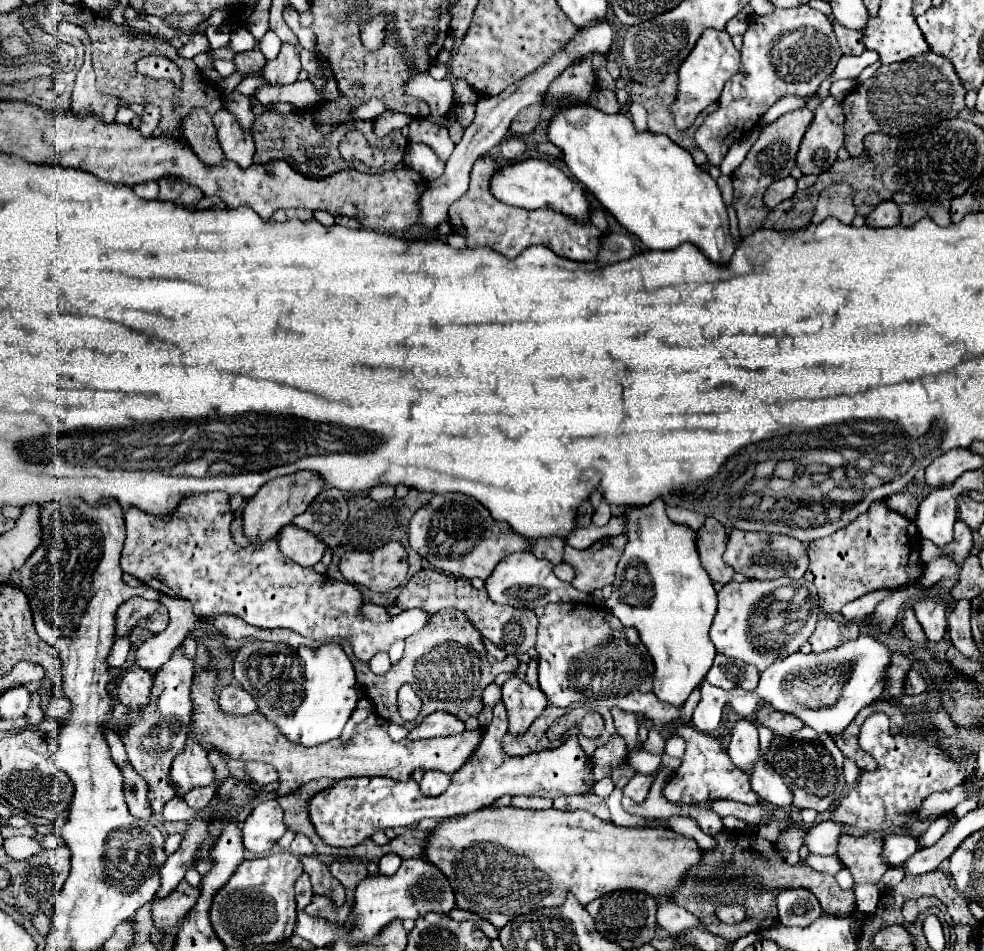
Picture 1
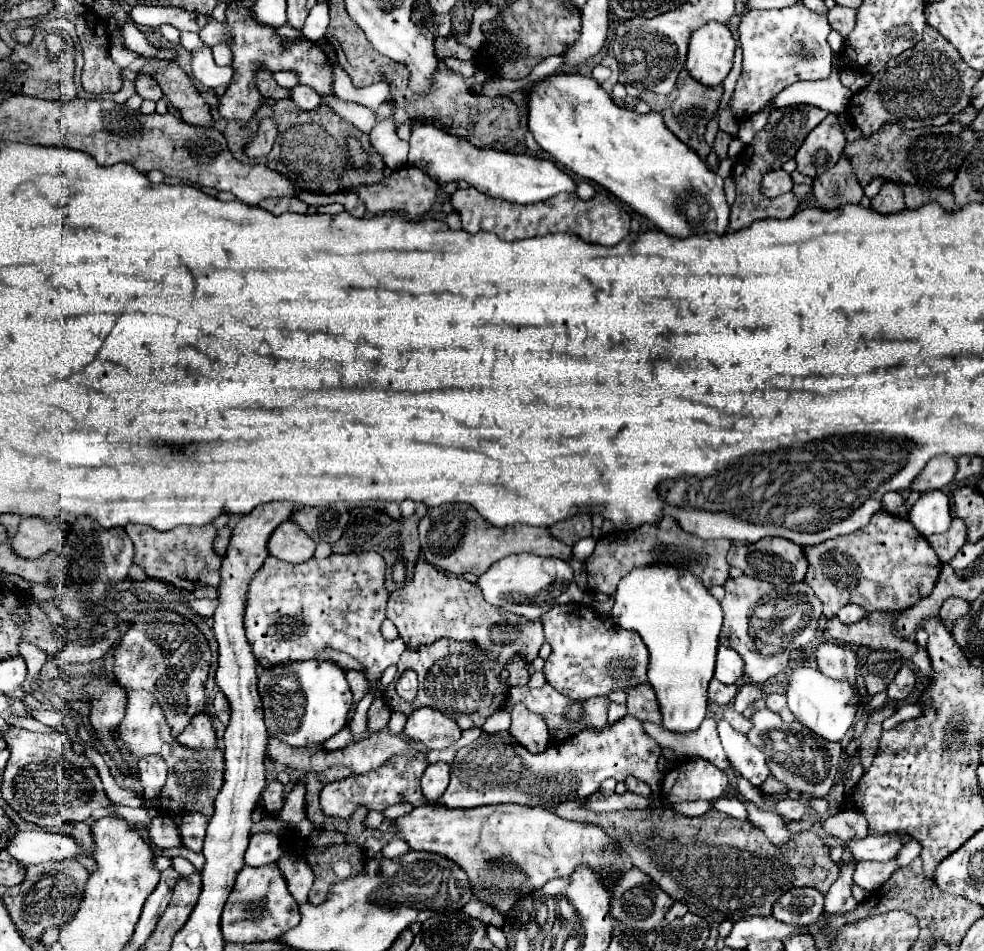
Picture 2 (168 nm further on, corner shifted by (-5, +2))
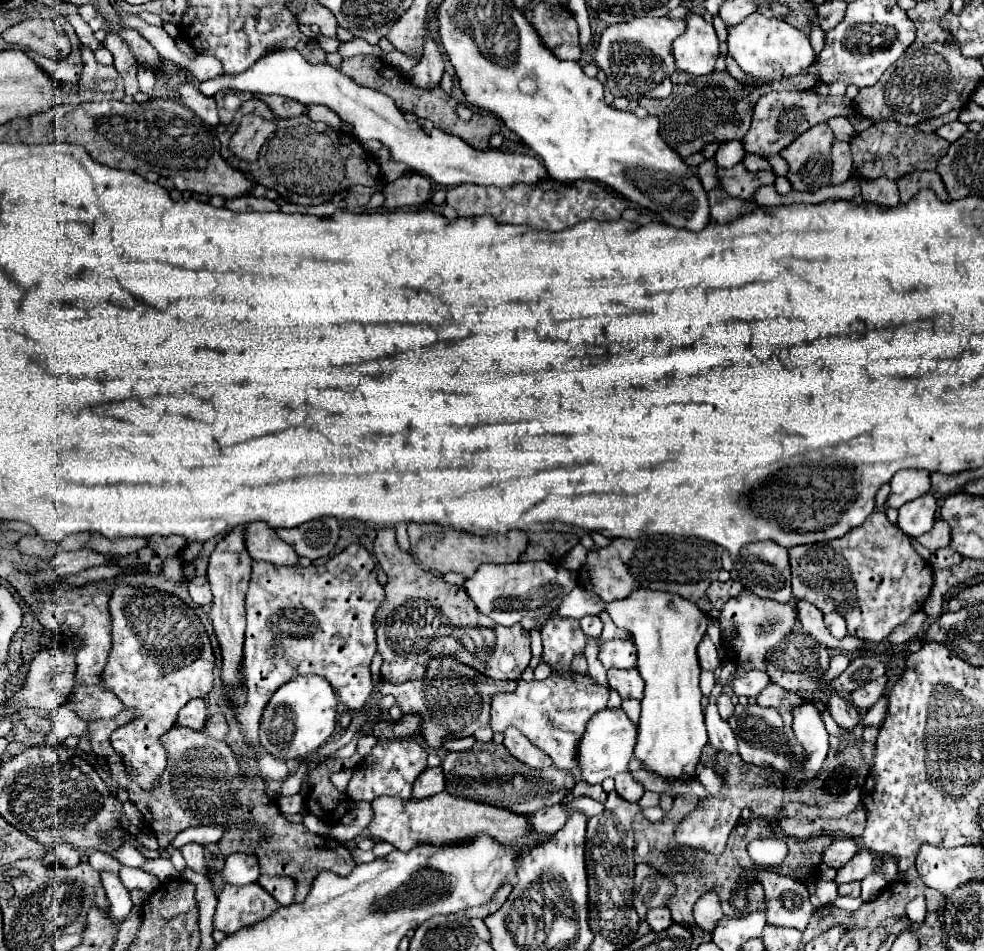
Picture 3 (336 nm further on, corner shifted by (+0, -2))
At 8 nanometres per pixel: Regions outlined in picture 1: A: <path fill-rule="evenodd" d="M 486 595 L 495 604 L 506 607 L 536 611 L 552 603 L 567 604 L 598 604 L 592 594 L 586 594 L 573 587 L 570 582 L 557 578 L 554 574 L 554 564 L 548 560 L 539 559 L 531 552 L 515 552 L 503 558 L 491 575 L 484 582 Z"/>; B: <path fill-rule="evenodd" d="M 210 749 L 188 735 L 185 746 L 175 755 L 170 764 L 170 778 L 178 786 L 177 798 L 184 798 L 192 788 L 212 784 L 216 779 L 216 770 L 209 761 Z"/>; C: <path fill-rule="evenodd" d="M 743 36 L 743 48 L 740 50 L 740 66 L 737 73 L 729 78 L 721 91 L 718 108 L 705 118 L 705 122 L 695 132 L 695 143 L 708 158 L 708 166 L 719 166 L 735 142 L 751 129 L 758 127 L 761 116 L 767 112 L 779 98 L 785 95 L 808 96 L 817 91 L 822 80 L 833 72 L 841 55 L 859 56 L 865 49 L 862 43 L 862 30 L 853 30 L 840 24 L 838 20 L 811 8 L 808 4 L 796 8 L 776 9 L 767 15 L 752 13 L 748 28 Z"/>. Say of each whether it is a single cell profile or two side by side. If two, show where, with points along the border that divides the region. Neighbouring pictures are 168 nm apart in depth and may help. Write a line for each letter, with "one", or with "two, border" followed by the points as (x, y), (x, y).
A: one
B: one
C: two, border (832, 19), (831, 25), (836, 42), (838, 47), (844, 52)

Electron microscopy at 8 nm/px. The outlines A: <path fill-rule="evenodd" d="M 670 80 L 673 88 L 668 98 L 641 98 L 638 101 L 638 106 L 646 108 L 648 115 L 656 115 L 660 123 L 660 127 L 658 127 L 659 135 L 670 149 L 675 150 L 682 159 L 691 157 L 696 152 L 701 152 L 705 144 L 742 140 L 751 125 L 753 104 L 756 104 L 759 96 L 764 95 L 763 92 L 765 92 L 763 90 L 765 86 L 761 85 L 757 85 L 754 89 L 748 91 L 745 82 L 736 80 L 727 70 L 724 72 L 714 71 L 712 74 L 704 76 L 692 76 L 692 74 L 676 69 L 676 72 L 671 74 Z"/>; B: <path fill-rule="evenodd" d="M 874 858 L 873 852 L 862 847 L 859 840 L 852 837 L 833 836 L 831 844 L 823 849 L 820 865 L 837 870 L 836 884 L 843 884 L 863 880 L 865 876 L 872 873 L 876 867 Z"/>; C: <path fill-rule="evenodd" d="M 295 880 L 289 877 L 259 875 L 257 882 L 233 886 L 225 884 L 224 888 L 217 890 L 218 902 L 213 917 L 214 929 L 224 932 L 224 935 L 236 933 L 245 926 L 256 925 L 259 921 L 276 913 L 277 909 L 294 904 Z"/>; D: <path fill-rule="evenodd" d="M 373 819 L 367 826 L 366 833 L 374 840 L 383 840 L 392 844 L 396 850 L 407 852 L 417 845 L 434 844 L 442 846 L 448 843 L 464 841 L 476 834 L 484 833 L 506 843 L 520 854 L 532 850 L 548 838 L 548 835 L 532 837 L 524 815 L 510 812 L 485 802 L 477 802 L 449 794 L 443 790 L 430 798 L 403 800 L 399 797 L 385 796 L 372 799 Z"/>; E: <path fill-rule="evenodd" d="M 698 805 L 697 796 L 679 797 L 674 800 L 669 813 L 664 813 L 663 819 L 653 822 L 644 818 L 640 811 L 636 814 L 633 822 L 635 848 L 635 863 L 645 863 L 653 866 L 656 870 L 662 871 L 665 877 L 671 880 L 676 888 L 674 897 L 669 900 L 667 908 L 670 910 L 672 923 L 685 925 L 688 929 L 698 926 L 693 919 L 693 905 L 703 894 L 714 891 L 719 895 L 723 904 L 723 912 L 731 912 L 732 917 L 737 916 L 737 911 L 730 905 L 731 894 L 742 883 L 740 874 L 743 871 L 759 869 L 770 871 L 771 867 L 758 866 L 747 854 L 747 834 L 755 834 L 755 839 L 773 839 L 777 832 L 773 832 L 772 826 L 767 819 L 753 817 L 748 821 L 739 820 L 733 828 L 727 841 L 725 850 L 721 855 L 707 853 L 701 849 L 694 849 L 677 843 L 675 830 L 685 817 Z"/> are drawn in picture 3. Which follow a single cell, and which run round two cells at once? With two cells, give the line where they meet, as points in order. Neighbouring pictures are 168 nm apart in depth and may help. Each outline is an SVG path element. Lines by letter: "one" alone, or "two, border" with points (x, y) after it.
A: one
B: two, border (861, 846), (849, 859), (837, 871)
C: two, border (257, 881), (269, 893), (282, 906)
D: one
E: one

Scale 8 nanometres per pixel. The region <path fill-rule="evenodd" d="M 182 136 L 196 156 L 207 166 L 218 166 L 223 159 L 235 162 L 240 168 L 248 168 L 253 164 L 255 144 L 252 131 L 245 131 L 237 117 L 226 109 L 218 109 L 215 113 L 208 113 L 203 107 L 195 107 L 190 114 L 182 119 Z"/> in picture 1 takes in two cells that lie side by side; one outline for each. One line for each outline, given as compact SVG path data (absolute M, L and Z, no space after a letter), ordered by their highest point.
M195 107L182 119L182 136L196 156L207 166L218 166L224 159L219 145L217 129L212 122L212 113L203 107Z
M226 109L212 113L212 122L217 129L224 159L235 162L240 168L251 166L255 155L252 131L245 131L237 117Z

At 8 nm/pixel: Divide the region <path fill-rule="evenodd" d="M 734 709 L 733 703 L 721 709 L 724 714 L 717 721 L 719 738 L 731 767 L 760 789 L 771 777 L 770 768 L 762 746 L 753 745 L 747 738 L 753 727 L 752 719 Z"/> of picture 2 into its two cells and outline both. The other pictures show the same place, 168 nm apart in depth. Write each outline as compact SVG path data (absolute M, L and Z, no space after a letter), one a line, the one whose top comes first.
M733 703L727 704L721 709L721 712L724 712L724 714L721 714L721 717L728 721L737 732L745 735L749 734L749 730L752 730L753 727L752 719L746 718L746 716L736 712L734 709Z
M722 717L718 718L717 729L724 753L728 757L731 767L738 770L746 780L760 789L771 777L762 746L753 745L747 735L737 732Z

